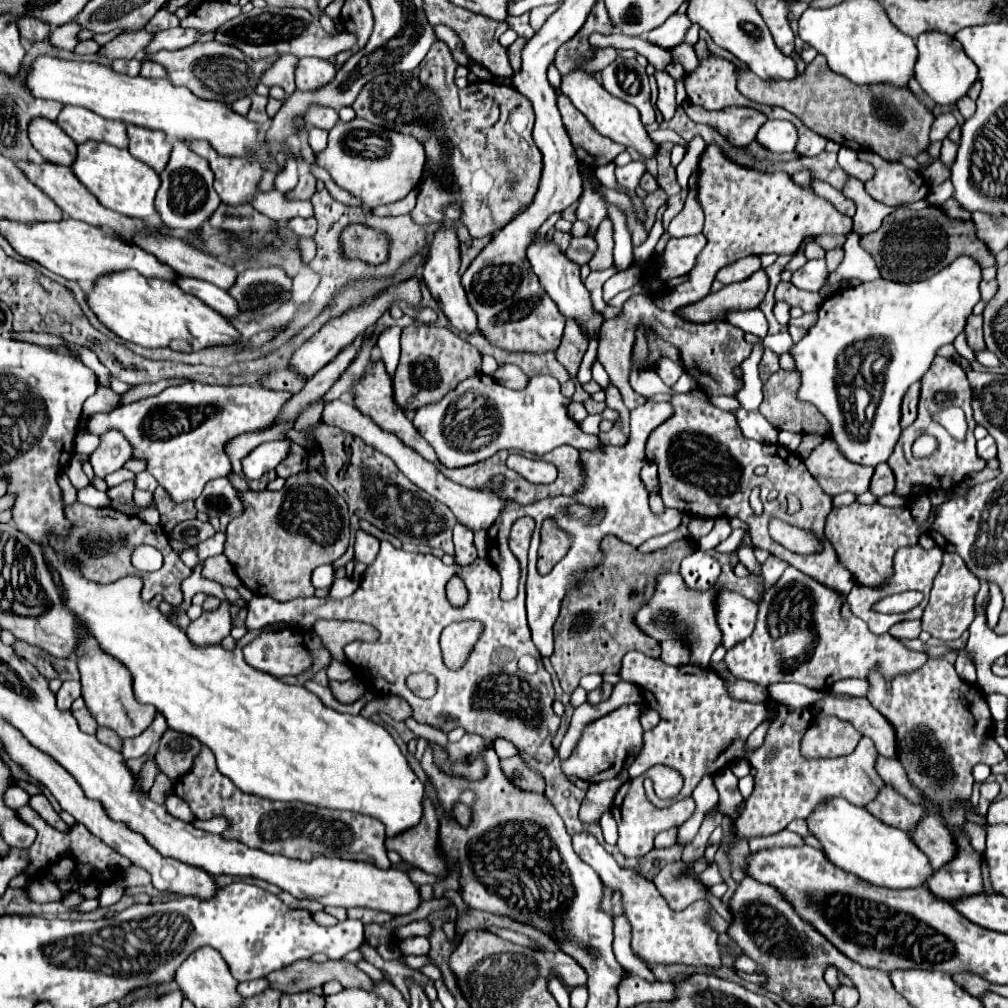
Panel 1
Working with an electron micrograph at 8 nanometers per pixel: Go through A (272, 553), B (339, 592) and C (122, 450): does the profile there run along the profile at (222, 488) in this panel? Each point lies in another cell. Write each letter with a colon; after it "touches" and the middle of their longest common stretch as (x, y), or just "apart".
A: touches (242, 505)
B: apart
C: apart

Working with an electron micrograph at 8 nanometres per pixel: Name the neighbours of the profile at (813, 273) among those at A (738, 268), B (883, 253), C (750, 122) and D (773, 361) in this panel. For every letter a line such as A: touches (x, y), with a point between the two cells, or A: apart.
A: apart
B: apart
C: apart
D: apart

